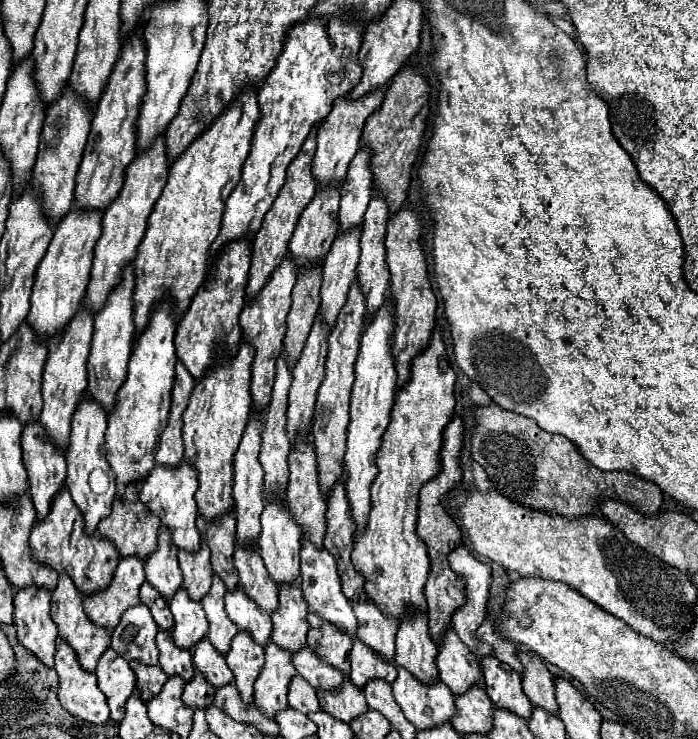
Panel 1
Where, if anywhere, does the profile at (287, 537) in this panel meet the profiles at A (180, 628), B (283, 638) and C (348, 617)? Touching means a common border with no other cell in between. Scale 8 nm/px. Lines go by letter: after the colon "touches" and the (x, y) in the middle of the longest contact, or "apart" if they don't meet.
A: apart
B: touches (287, 582)
C: touches (299, 558)

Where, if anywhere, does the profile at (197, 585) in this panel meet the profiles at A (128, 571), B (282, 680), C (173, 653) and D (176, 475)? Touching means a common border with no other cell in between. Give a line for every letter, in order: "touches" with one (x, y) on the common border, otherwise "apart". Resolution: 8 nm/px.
A: apart
B: apart
C: apart
D: touches (191, 551)

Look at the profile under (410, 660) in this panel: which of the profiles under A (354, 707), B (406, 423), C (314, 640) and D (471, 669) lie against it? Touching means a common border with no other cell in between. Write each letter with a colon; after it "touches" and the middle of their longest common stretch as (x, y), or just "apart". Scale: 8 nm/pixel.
A: apart
B: touches (413, 607)
C: apart
D: touches (435, 662)

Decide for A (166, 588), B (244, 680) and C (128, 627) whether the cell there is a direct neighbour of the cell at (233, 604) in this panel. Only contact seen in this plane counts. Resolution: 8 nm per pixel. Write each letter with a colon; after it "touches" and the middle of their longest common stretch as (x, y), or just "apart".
A: apart
B: touches (251, 638)
C: apart

